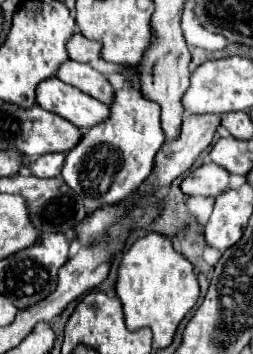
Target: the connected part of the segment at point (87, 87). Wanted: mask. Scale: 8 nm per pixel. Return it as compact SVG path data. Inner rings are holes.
M66 60L62 66L60 66L60 76L58 76L62 82L66 84L72 84L76 86L78 90L94 96L96 100L108 104L112 100L112 86L110 82L100 76L100 72L92 70L90 64L80 64L80 62L74 62L74 60Z

